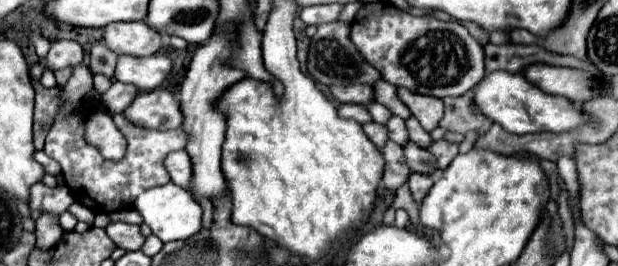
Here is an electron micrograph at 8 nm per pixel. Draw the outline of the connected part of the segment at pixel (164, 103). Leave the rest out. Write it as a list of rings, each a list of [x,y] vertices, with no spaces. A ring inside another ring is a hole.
[[[164,88],[136,94],[132,104],[124,110],[124,116],[132,124],[150,130],[172,130],[180,128],[182,124],[178,100],[174,98],[172,92]]]

